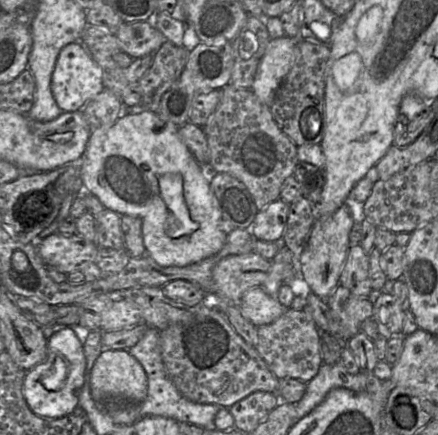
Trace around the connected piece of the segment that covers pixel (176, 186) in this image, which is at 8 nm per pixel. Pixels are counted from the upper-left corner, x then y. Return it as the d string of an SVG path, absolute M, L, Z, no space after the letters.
M144 111L140 114L126 114L119 117L112 125L103 125L91 132L85 151L80 159L81 176L84 190L95 195L103 206L111 209L120 215L131 215L139 217L142 221L142 235L146 254L149 255L157 264L162 267L176 266L184 267L197 263L210 256L217 254L225 244L227 234L223 230L223 219L217 199L210 187L210 175L206 167L201 166L181 140L178 134L178 127L171 122L163 121L158 113Z

